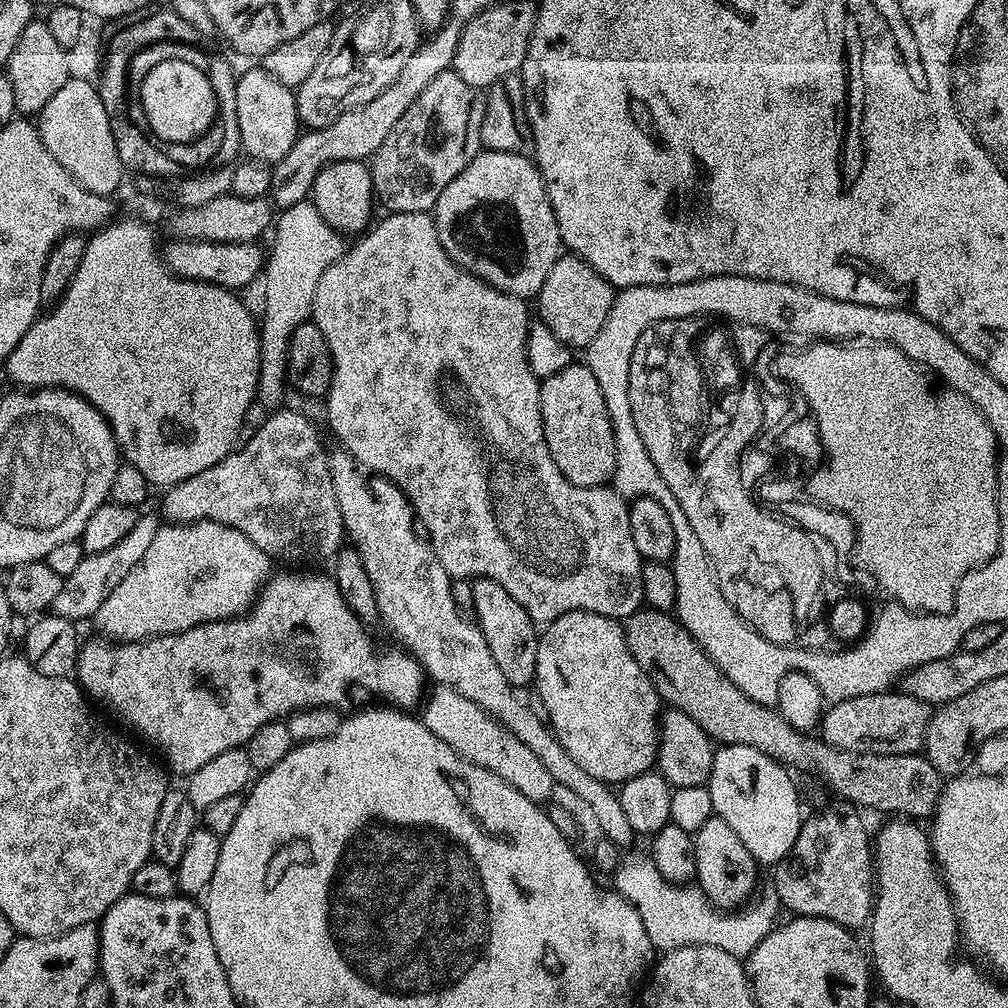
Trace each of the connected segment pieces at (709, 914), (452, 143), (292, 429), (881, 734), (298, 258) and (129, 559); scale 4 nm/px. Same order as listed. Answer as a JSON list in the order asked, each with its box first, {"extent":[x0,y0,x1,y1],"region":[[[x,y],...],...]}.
[{"extent":[614,852,778,958],"region":[[[632,852],[629,856],[627,853],[620,861],[620,869],[614,873],[615,880],[615,891],[636,907],[642,926],[646,926],[646,934],[650,934],[650,942],[656,950],[701,944],[718,946],[726,950],[726,954],[746,958],[778,924],[775,895],[753,899],[739,910],[721,910],[709,904],[699,887],[673,884],[671,880],[662,878],[651,855],[645,853],[644,856],[640,852]]]},{"extent":[370,71,486,213],"region":[[[454,71],[443,72],[426,86],[418,98],[410,103],[410,108],[395,122],[386,140],[378,146],[370,157],[372,169],[372,190],[375,199],[389,213],[393,212],[427,212],[431,213],[438,202],[438,194],[462,174],[462,170],[482,151],[480,131],[482,130],[482,114],[486,110],[485,93],[481,89],[470,86],[470,82],[462,82]]]},{"extent":[163,411,346,561],"region":[[[273,411],[269,415],[272,417],[248,441],[245,439],[226,458],[214,462],[210,470],[202,470],[202,474],[194,474],[194,478],[186,478],[186,482],[167,489],[163,493],[163,519],[170,524],[196,524],[200,520],[225,524],[246,534],[258,550],[277,561],[304,560],[312,555],[335,557],[345,543],[346,533],[330,478],[329,453],[324,452],[315,426],[302,413],[284,411]]]},{"extent":[822,690,933,753],"region":[[[899,690],[866,694],[858,698],[846,698],[835,701],[823,713],[822,739],[830,746],[851,752],[919,753],[924,747],[924,735],[929,722],[932,721],[932,713],[933,709],[929,705]]]},{"extent":[256,199,346,410],"region":[[[311,199],[298,202],[294,206],[283,209],[275,217],[272,236],[272,249],[269,247],[264,261],[262,281],[264,280],[264,321],[258,324],[260,334],[260,373],[258,374],[258,386],[256,387],[256,400],[264,403],[268,410],[276,410],[281,407],[284,400],[284,388],[286,389],[286,375],[288,370],[288,340],[292,331],[299,324],[305,323],[306,317],[311,313],[314,302],[314,290],[318,290],[318,278],[326,274],[326,270],[346,251],[345,237],[335,232],[332,227],[318,214],[318,210],[312,205]]]},{"extent":[51,514,162,622],"region":[[[141,514],[138,522],[134,522],[130,534],[122,538],[122,542],[110,546],[110,550],[102,550],[102,554],[97,556],[85,555],[84,560],[78,562],[74,574],[64,577],[64,585],[62,590],[58,590],[58,598],[54,598],[51,611],[73,622],[81,622],[80,620],[86,619],[87,616],[88,619],[95,617],[98,606],[102,606],[102,602],[110,598],[114,586],[118,586],[118,582],[122,582],[122,578],[126,578],[130,570],[134,570],[135,564],[142,559],[142,554],[146,554],[150,542],[154,542],[154,534],[158,534],[162,526],[161,521],[157,520],[147,514]]]}]

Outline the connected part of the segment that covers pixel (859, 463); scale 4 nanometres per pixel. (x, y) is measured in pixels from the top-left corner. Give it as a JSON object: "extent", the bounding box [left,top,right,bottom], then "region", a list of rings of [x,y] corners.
{"extent":[780,339,1000,616],"region":[[[817,339],[815,342],[804,342],[804,352],[784,352],[784,356],[780,356],[780,372],[784,372],[784,376],[792,376],[792,380],[796,380],[796,384],[808,392],[808,400],[812,400],[810,408],[816,408],[814,428],[827,456],[826,465],[832,470],[832,476],[828,476],[828,480],[820,480],[820,488],[824,488],[824,496],[828,496],[826,502],[830,508],[836,508],[851,523],[852,520],[856,523],[857,566],[862,571],[869,572],[892,595],[889,597],[895,603],[911,608],[913,612],[934,616],[944,616],[950,612],[956,605],[956,591],[962,578],[966,578],[970,570],[994,558],[1000,545],[1000,515],[996,497],[998,449],[990,422],[986,422],[986,418],[968,397],[947,386],[936,388],[937,381],[925,369],[902,354],[902,350],[892,344],[884,344],[881,340],[833,342]]]}

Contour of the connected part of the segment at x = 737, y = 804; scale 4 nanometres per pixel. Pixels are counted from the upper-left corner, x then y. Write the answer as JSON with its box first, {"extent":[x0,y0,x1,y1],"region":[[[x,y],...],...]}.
{"extent":[706,744,800,865],"region":[[[725,744],[716,748],[714,766],[706,787],[710,790],[712,811],[742,838],[757,865],[779,864],[794,846],[800,833],[800,792],[792,781],[793,773],[774,758],[754,750],[754,746]]]}

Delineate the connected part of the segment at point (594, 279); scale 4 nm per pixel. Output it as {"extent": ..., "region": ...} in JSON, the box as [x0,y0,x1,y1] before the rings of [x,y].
{"extent":[538,254,616,350],"region":[[[562,254],[550,266],[550,274],[546,274],[546,282],[542,282],[542,290],[538,294],[540,300],[539,323],[550,326],[550,330],[556,337],[562,338],[566,346],[573,350],[587,349],[590,342],[594,342],[598,330],[602,330],[602,322],[606,322],[606,314],[610,314],[610,306],[616,301],[616,292],[612,284],[594,270],[594,266],[587,264],[581,256]]]}

